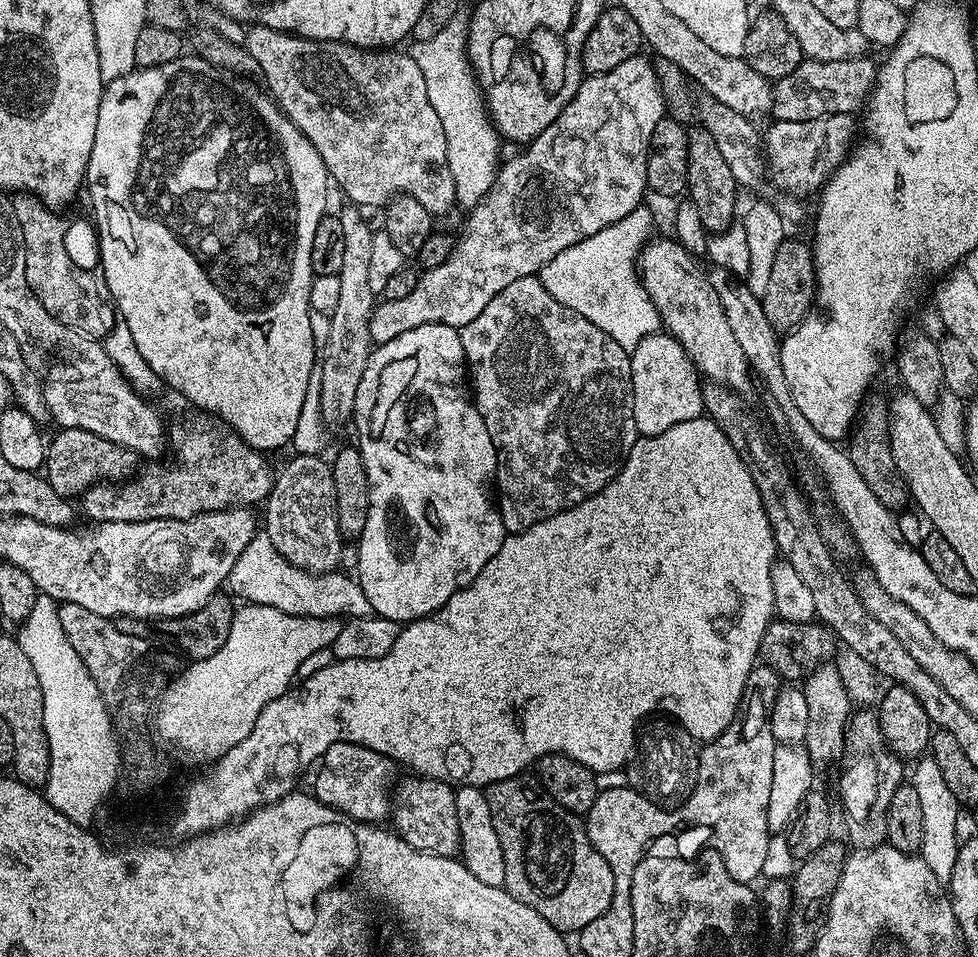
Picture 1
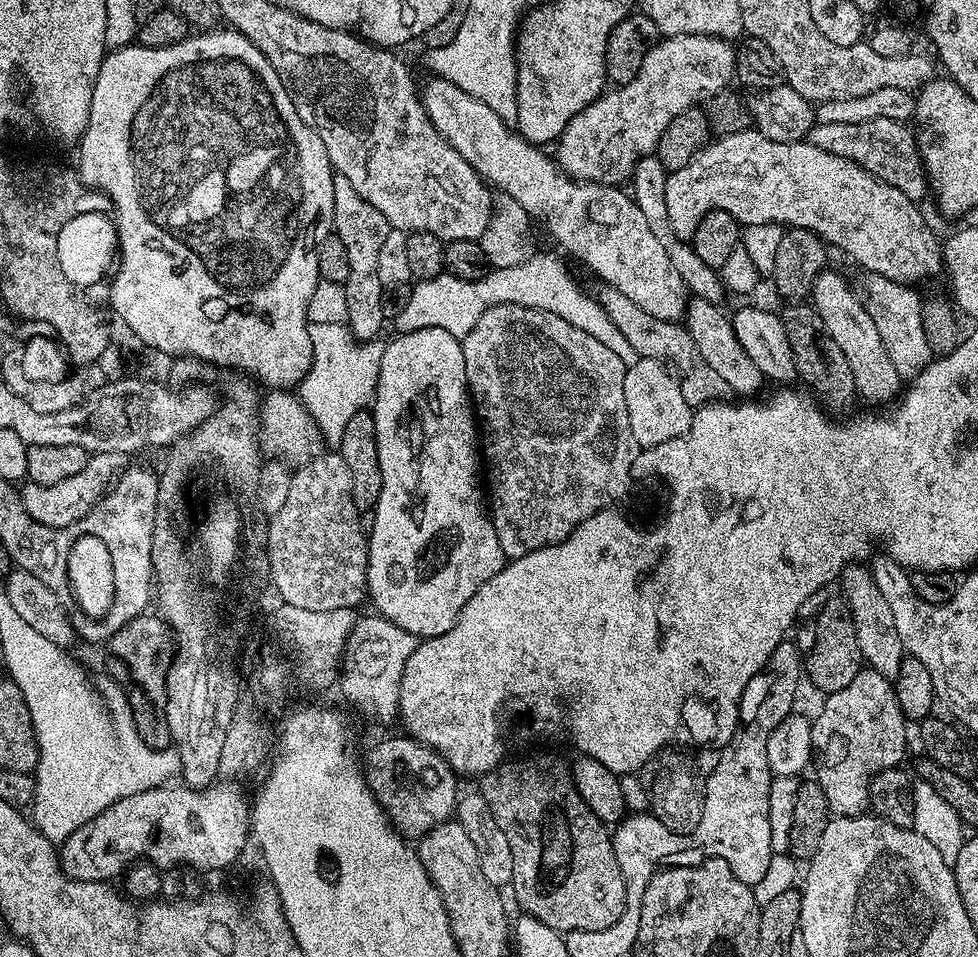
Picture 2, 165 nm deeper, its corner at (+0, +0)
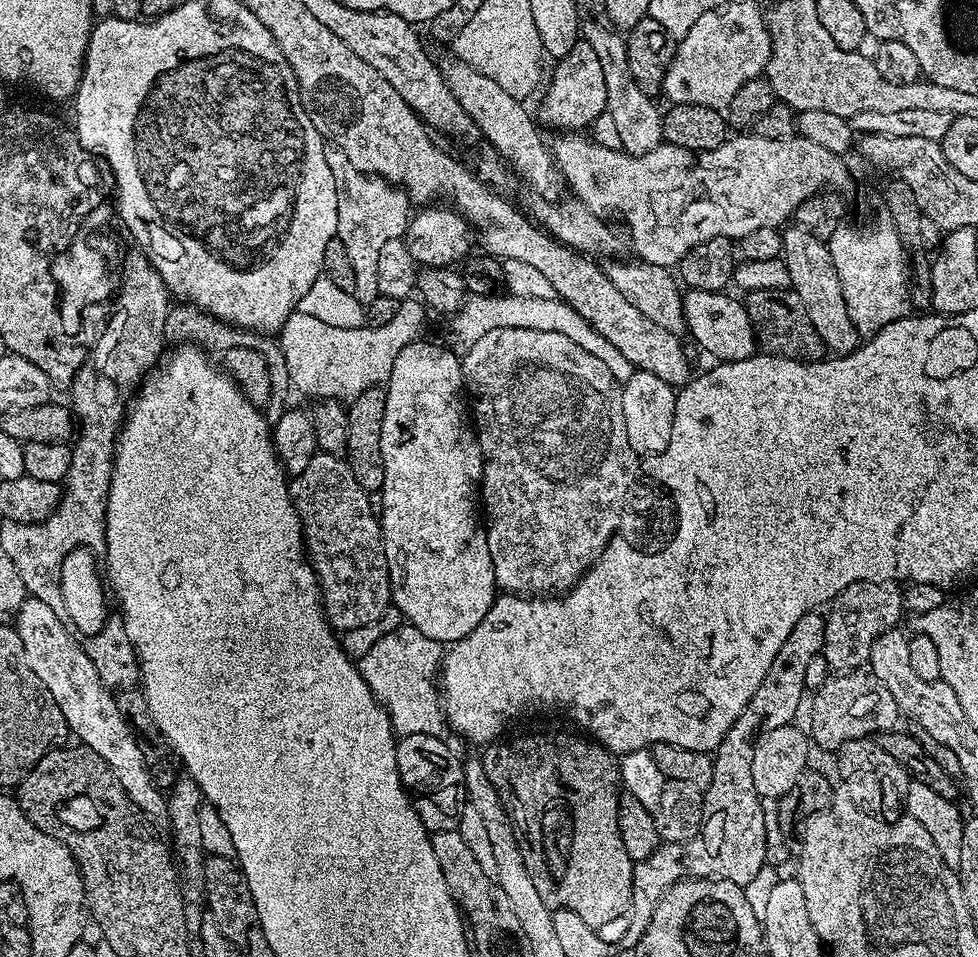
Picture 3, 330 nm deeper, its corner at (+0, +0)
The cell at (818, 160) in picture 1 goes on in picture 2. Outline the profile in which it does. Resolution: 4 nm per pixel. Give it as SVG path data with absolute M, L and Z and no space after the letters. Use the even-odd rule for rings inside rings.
M874 118L870 122L817 122L808 131L806 140L830 154L862 166L882 182L902 190L906 198L920 202L924 195L929 195L930 181L924 171L924 159L920 157L913 129L908 127L907 123L890 118Z

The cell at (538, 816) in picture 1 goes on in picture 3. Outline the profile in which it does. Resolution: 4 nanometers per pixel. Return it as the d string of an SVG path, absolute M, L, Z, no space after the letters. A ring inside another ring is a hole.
M556 732L553 736L505 739L487 745L482 759L486 778L490 778L494 790L498 790L498 798L502 798L522 850L526 870L530 870L530 879L539 896L549 901L553 909L582 918L586 926L604 930L607 924L614 923L620 915L623 917L632 907L634 861L630 854L626 854L626 846L622 846L618 832L622 785L617 757L600 744L580 736Z

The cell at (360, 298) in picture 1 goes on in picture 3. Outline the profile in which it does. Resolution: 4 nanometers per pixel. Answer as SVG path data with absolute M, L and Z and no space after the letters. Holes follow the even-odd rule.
M328 146L325 147L324 153L326 154L326 166L330 166L330 174L334 174L334 186L336 187L336 193L338 194L338 226L336 227L336 239L342 242L342 246L346 246L346 254L350 258L350 267L354 269L354 292L360 303L368 305L374 297L380 295L378 290L378 257L382 251L382 246L386 246L386 242L394 242L401 239L408 231L408 222L410 219L410 201L408 196L404 193L403 188L392 184L388 180L384 180L380 176L368 176L362 170L358 170L358 166L354 166L350 162L350 158L346 158L346 154L342 154L342 150Z

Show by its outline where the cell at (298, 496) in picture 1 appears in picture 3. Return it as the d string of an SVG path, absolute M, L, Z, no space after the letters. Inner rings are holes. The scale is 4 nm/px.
M317 451L314 458L310 458L306 470L302 470L302 474L291 477L288 485L292 501L296 507L296 513L300 519L300 525L304 531L304 550L308 557L308 562L316 572L316 582L320 585L320 594L324 606L324 614L328 618L329 624L333 629L339 630L341 633L346 633L360 626L370 626L371 623L378 622L383 618L383 612L392 604L392 583L388 577L388 567L386 566L386 550L384 549L384 531L380 528L377 509L370 501L369 493L364 491L362 486L358 486L358 478L354 478L354 474L350 470L347 459L339 456L331 456L322 451Z

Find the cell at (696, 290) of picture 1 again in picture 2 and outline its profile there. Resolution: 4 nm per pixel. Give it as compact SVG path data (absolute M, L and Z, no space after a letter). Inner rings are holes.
M439 78L429 79L429 84L422 88L424 109L434 122L438 134L470 162L470 166L480 175L481 180L487 182L493 189L499 190L503 195L514 198L522 210L533 221L544 220L548 232L568 252L573 252L592 272L597 272L604 279L607 287L618 290L646 310L646 314L654 314L654 318L679 321L683 317L690 299L684 282L678 276L669 255L663 250L662 244L654 238L645 215L635 204L633 197L623 187L615 184L598 184L595 182L577 182L562 171L559 164L551 155L548 156L543 147L531 144L525 140L519 131L510 129L486 102L478 102L478 98L466 94L466 90L458 90L452 82Z

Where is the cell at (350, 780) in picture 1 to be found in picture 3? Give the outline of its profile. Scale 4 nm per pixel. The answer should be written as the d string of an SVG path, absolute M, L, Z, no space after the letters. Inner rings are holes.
M410 734L399 737L396 742L400 781L408 790L412 805L428 827L429 833L457 831L462 810L468 803L461 757L452 753L452 748L446 741L447 739L430 734Z

